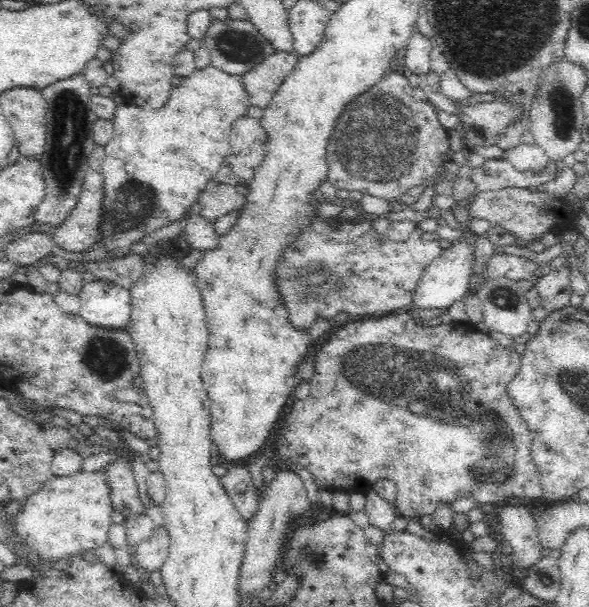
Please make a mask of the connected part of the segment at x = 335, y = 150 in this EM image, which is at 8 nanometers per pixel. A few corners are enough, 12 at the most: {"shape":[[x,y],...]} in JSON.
{"shape":[[391,69],[346,105],[326,184],[393,204],[450,160]]}

